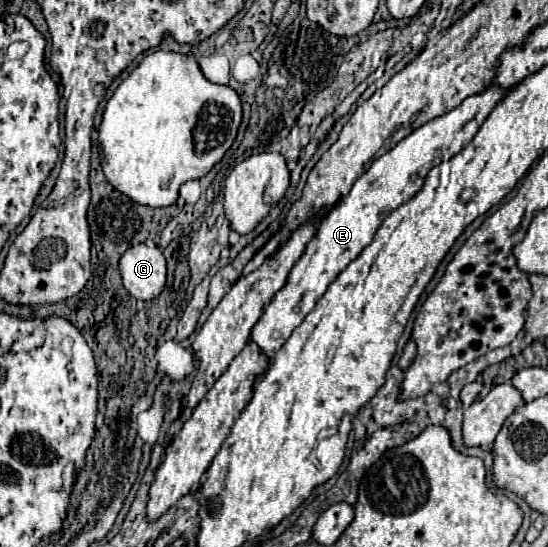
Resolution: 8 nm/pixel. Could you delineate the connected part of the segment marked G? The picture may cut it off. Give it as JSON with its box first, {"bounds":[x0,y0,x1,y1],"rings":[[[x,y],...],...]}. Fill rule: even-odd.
{"bounds":[118,244,166,300],"rings":[[[138,244],[128,248],[118,268],[124,288],[138,300],[152,300],[166,284],[166,260],[156,246]]]}

